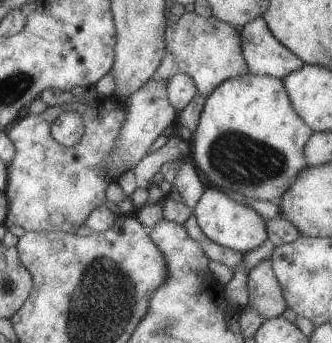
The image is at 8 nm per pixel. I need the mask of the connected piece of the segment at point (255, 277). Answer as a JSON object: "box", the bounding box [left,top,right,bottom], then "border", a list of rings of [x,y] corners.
{"box":[247,259,287,319],"border":[[[263,259],[258,265],[249,269],[247,275],[248,304],[251,305],[263,319],[275,318],[287,308],[282,288],[271,268],[271,259]]]}

